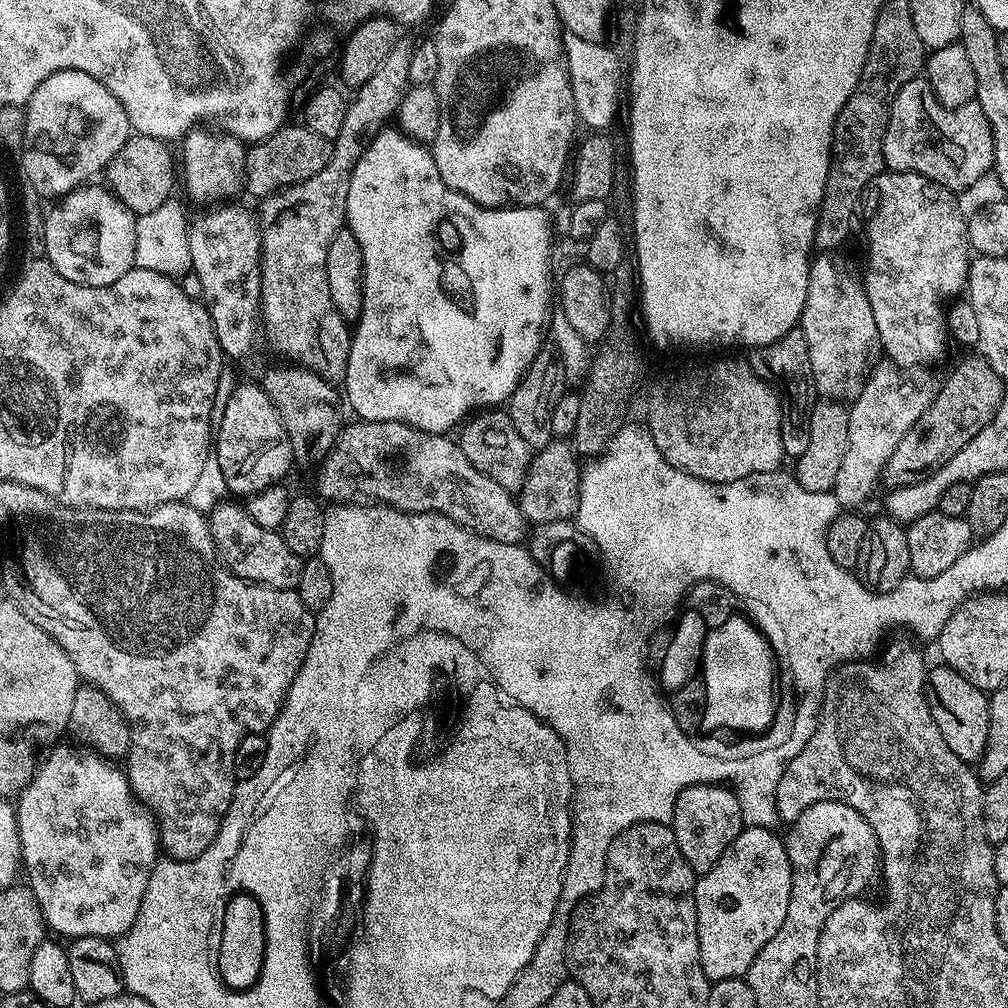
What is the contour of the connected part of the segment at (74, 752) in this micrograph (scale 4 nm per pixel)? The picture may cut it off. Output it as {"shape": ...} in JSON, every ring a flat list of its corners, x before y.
{"shape":[[80,746,60,747,53,747,47,753,49,756,43,757,35,776,14,804,20,831,20,859,23,871,28,871,26,884,38,898,44,923,51,931,53,928,67,938,118,938,134,922,152,865,158,859,156,824,132,795,127,775,121,769,119,772,113,761]]}

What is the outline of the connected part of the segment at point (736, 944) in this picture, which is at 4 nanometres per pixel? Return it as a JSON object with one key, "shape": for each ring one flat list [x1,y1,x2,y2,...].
{"shape":[[746,826,734,838,734,842,714,862,709,872,703,873,696,881,696,921,698,922,698,946,702,970,710,982,718,980,738,980,747,977,754,958,778,934,782,918,786,918,786,906,790,906,792,889,792,867,788,857,788,846,776,837,771,828]]}

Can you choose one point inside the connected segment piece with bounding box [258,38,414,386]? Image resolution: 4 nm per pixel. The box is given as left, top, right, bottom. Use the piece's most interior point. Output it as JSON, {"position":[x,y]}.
{"position":[298,223]}

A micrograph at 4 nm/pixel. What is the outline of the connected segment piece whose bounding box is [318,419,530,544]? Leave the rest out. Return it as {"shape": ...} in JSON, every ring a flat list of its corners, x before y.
{"shape":[[357,419,355,423,345,423,341,427,336,445,330,450,324,463,319,465,321,492,319,495,325,501,348,502,360,497,386,504,400,512,441,512,443,516,448,516,471,532,490,538,494,542,520,544,525,539,530,525,524,518,517,497,502,486,498,486,498,482,486,478,486,474,479,472,470,462,470,458,462,454,460,445,455,439,439,432,423,432,402,422]]}

